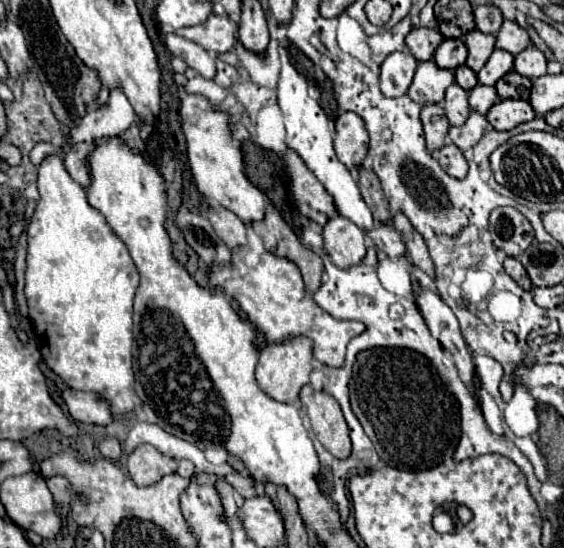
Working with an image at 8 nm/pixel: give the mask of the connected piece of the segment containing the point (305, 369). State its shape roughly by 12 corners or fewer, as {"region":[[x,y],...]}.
{"region":[[308,337],[266,345],[256,365],[260,389],[296,403],[312,373]]}

